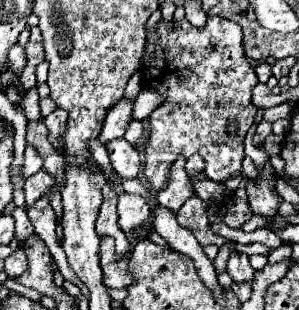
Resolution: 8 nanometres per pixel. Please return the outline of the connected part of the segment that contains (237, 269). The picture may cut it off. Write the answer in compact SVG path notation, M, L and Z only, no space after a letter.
M231 253L227 261L227 273L233 277L233 281L243 283L243 281L253 281L255 271L249 265L249 257L245 253Z

